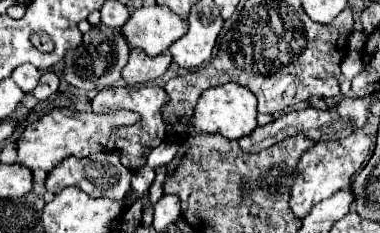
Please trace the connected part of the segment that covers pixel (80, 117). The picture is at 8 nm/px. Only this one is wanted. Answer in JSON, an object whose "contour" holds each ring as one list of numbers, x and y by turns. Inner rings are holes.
{"contour":[[54,107,50,113,34,121,24,129,16,143,18,159,24,163,28,169,44,169,50,171,54,169,64,157,88,157,98,151,106,151,106,143,110,139,112,129,124,127,124,125,134,125,140,121,140,115,134,111,126,109,116,109,112,113,92,113,92,111,70,111,64,107]]}

